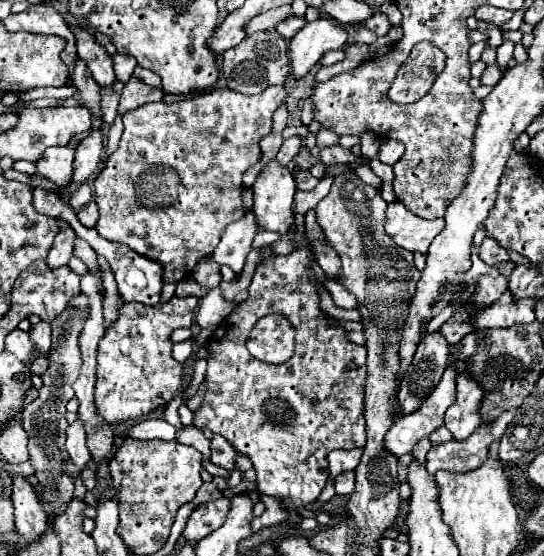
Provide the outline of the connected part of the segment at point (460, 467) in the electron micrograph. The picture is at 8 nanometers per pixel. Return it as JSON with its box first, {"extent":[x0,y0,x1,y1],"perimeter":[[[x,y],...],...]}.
{"extent":[426,411,514,475],"perimeter":[[[504,411],[498,419],[494,419],[490,425],[480,425],[474,435],[470,435],[464,441],[448,441],[444,445],[436,445],[428,451],[426,469],[434,475],[436,471],[444,469],[450,473],[466,473],[476,467],[480,467],[486,461],[488,445],[492,441],[498,441],[510,419],[514,417],[514,411]]]}

